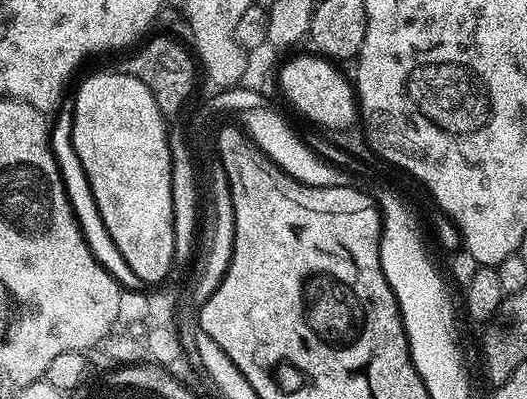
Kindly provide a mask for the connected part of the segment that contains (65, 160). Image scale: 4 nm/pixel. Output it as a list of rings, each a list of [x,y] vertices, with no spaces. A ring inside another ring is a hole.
[[[59,110],[53,116],[50,127],[50,147],[54,150],[54,160],[58,163],[58,172],[62,174],[62,184],[74,210],[78,228],[82,230],[88,249],[96,257],[98,264],[117,281],[119,287],[127,291],[142,291],[144,287],[142,279],[136,277],[136,273],[132,273],[132,265],[128,265],[128,261],[124,261],[124,253],[120,253],[120,249],[116,249],[116,241],[112,241],[112,233],[108,233],[108,228],[104,226],[104,217],[100,217],[100,209],[96,209],[96,197],[92,197],[92,189],[88,177],[84,173],[84,165],[74,148],[73,132],[73,110]]]

